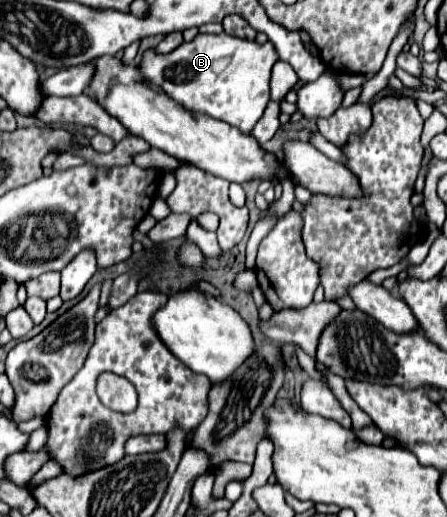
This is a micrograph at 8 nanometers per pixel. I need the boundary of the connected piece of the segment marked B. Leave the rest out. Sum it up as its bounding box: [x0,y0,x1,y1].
[139,33,279,133]

